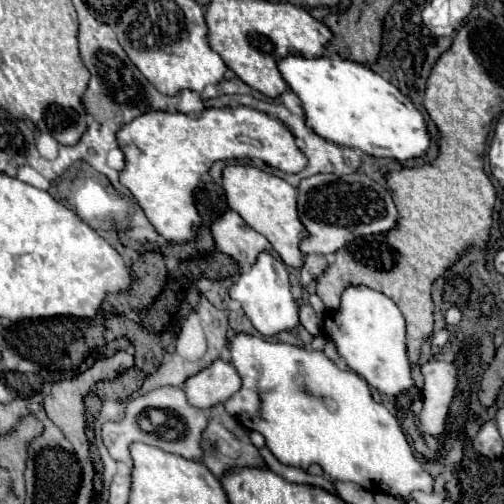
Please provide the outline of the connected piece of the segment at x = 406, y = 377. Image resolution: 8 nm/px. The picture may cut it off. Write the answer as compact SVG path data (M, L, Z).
M347 287L341 297L341 309L325 319L325 331L337 343L337 351L349 369L379 393L397 397L415 385L405 345L405 319L399 307L383 293L369 287Z

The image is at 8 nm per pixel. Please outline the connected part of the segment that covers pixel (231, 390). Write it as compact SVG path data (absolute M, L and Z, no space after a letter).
M223 359L213 361L207 369L185 381L185 393L193 407L209 411L215 403L225 403L241 387L239 373Z

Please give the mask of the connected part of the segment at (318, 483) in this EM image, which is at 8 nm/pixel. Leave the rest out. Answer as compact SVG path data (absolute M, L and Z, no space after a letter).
M267 447L261 449L261 455L263 455L263 459L267 461L267 467L269 467L273 473L277 473L279 477L287 479L289 483L313 485L313 487L321 487L321 489L325 489L325 491L337 495L337 489L335 489L335 485L333 485L329 479L325 479L325 477L315 477L315 475L309 475L309 473L297 469L297 467L287 467L287 465L279 463L279 461L275 459L275 455L271 455L271 451L269 451Z

